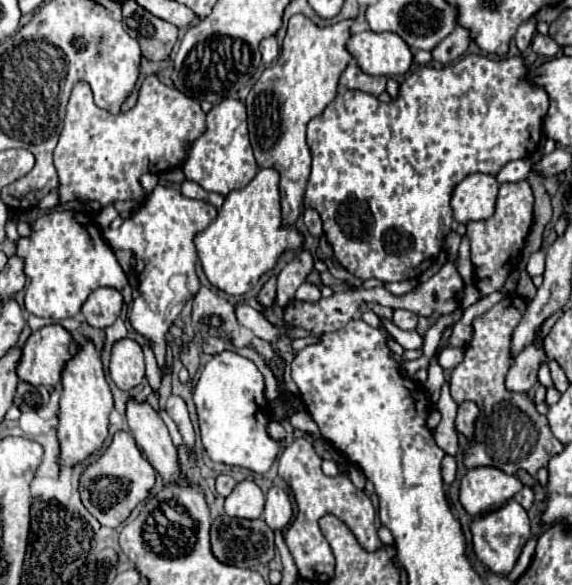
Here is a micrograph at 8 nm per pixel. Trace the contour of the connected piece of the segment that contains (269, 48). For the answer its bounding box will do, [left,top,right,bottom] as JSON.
[261,37,279,65]

